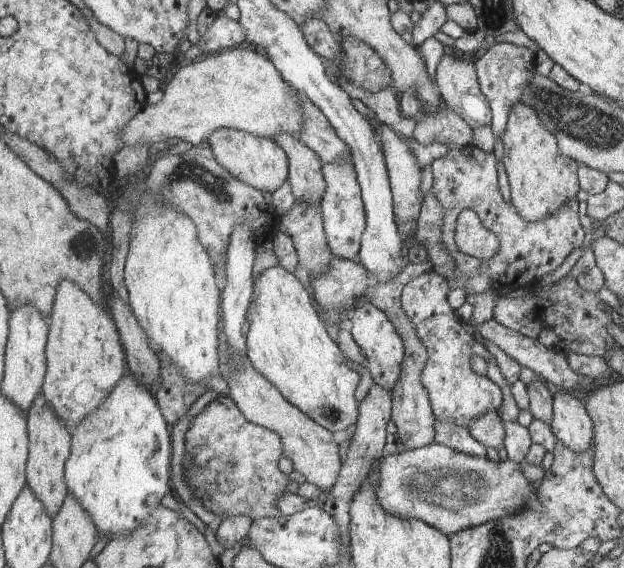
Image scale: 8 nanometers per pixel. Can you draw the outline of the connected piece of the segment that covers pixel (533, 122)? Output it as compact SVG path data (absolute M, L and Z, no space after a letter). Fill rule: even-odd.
M518 102L510 111L504 133L504 165L511 186L512 205L528 223L538 223L556 215L570 199L574 199L580 181L576 181L576 161L561 154L558 139L546 129L534 107Z

